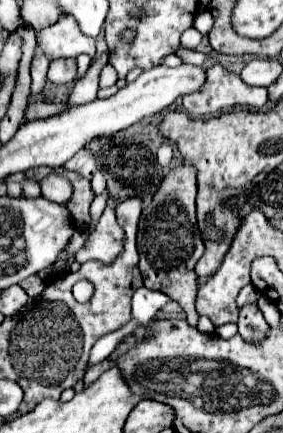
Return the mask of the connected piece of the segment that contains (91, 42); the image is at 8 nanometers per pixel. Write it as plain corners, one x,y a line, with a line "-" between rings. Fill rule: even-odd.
63,17
55,25
37,31
37,41
51,61
61,57
77,57
81,53
91,57
95,55
95,39
81,33
75,17

